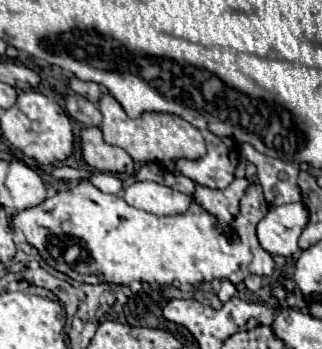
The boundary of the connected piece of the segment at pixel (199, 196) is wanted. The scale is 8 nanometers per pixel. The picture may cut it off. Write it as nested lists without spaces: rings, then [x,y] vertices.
[[[234,179],[226,189],[210,189],[210,187],[196,185],[192,199],[216,219],[216,227],[224,235],[238,239],[234,221],[236,221],[236,215],[240,213],[238,211],[240,199],[242,199],[248,183],[250,183],[248,179]]]

